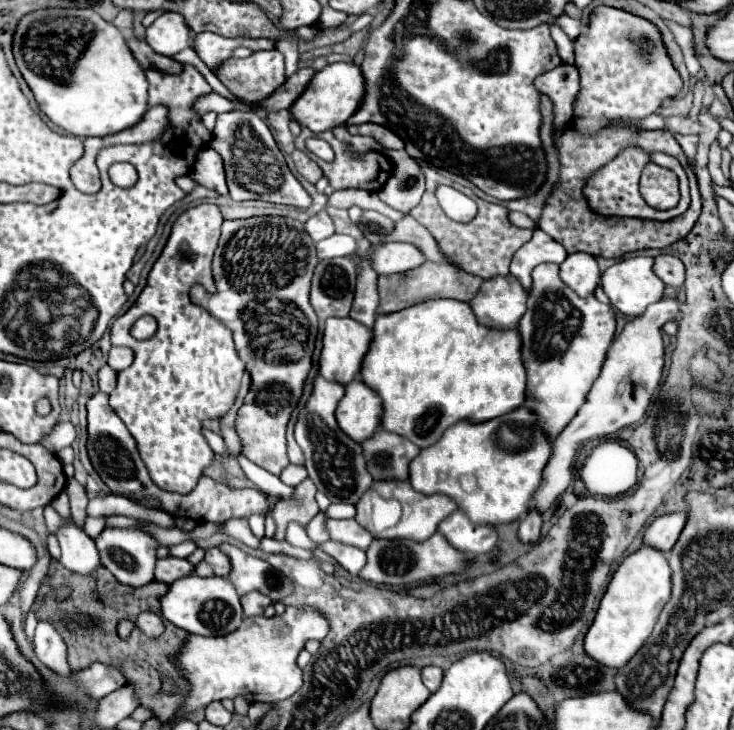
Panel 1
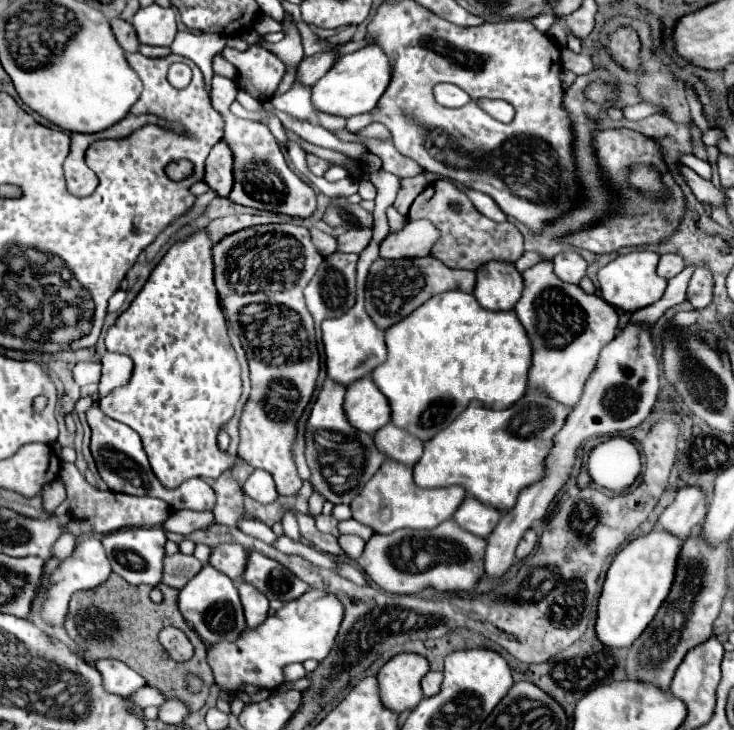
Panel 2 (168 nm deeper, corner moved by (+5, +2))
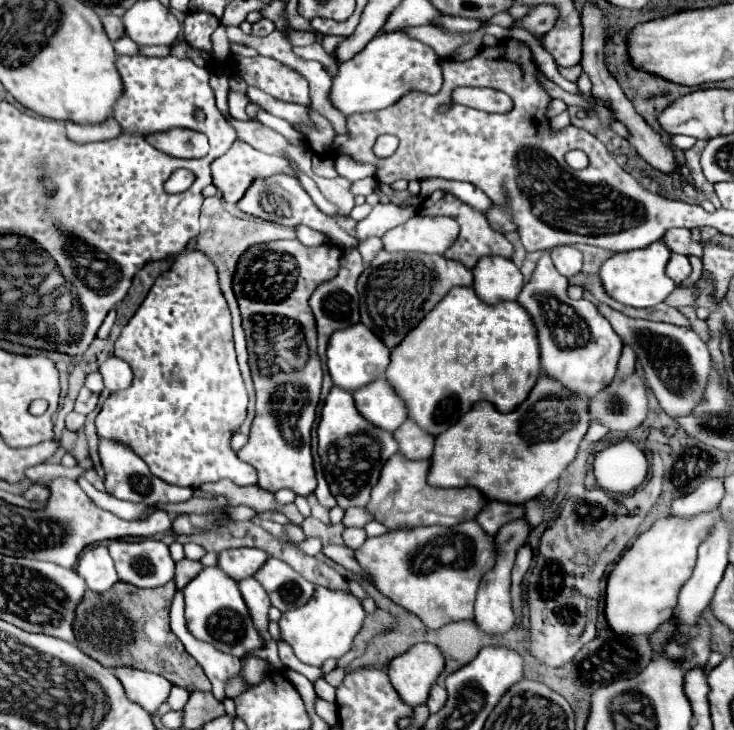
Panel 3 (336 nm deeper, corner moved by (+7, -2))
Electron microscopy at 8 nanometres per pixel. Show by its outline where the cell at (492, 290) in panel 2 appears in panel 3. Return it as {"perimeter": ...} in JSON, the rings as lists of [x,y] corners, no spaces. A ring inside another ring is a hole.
{"perimeter":[[[482,256],[472,268],[474,290],[486,304],[516,300],[524,282],[516,264],[502,256]]]}

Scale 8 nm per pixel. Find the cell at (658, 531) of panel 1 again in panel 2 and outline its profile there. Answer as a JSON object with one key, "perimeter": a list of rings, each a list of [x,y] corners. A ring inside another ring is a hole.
{"perimeter":[[[686,486],[678,490],[676,500],[656,520],[656,528],[686,538],[702,524],[706,516],[706,496],[700,488]]]}

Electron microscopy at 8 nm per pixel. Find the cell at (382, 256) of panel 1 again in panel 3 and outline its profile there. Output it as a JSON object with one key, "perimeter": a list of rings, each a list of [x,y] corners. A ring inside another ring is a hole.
{"perimeter":[[[412,216],[408,222],[384,234],[384,250],[388,252],[428,252],[444,254],[460,232],[456,220],[448,216]]]}

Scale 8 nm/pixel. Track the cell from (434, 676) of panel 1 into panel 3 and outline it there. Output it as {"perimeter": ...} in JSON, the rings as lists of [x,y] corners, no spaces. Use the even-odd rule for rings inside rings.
{"perimeter":[[[436,684],[436,686],[430,690],[430,698],[428,698],[428,702],[426,702],[428,708],[430,708],[430,712],[438,712],[438,710],[446,704],[446,698],[448,698],[448,696],[446,696],[446,690]]]}

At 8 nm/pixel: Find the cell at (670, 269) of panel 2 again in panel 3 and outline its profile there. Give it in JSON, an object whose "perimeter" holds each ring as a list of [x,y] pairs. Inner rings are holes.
{"perimeter":[[[672,254],[672,256],[670,256],[670,262],[668,262],[668,266],[666,266],[666,274],[668,274],[676,284],[684,282],[684,280],[690,276],[690,272],[692,272],[692,266],[690,266],[690,262],[688,262],[688,256],[680,256],[680,254]]]}

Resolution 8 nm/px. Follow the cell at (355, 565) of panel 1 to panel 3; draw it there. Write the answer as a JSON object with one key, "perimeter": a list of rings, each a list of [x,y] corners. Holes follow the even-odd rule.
{"perimeter":[[[344,528],[342,538],[344,538],[344,544],[346,544],[348,548],[356,550],[356,548],[360,548],[360,546],[364,544],[366,532],[364,532],[364,528]]]}

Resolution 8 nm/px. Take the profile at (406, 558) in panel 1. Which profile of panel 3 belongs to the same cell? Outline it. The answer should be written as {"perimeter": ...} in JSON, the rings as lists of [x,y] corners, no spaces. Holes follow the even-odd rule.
{"perimeter":[[[468,520],[456,526],[396,530],[366,538],[356,550],[356,560],[384,596],[416,614],[428,628],[438,630],[444,624],[474,618],[476,590],[482,576],[492,570],[496,550],[494,536],[488,536],[474,520]]]}

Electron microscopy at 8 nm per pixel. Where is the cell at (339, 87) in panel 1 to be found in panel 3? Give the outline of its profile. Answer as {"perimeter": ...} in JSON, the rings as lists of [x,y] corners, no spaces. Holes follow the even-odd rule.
{"perimeter":[[[390,32],[390,34],[378,34],[374,36],[368,46],[358,52],[352,60],[342,62],[334,80],[332,80],[332,92],[330,92],[330,100],[332,104],[342,110],[346,116],[348,114],[356,114],[356,112],[370,112],[370,110],[380,110],[380,108],[388,108],[392,104],[396,104],[400,98],[404,98],[404,94],[408,92],[428,92],[428,94],[436,94],[442,86],[442,70],[440,70],[440,56],[426,44],[410,38],[406,32]]]}

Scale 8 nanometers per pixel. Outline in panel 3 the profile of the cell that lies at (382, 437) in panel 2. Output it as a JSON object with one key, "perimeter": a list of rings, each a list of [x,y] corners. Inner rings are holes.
{"perimeter":[[[406,420],[396,432],[394,432],[400,452],[408,456],[410,460],[424,460],[430,458],[434,452],[434,436],[428,436],[416,422]]]}

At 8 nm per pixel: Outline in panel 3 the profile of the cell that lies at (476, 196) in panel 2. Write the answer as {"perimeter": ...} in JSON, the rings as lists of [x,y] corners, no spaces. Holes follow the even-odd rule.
{"perimeter":[[[422,180],[422,190],[420,190],[420,196],[430,196],[434,190],[444,190],[444,192],[450,192],[454,194],[456,198],[464,200],[466,204],[470,204],[472,208],[476,206],[480,212],[486,212],[490,208],[490,200],[472,184],[466,184],[466,182],[454,182],[454,180]]]}

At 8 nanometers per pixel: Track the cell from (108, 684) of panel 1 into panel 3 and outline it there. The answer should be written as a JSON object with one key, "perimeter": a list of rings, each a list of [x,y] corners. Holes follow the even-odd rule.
{"perimeter":[[[116,668],[116,676],[124,684],[128,698],[150,714],[154,714],[158,706],[164,704],[172,688],[172,682],[164,680],[164,676],[136,668]]]}

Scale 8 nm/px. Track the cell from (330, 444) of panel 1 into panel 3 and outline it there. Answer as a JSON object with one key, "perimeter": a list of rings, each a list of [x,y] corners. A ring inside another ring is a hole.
{"perimeter":[[[334,386],[324,402],[322,420],[318,424],[318,454],[322,460],[324,476],[330,484],[338,506],[366,506],[370,500],[370,490],[380,478],[380,470],[386,460],[398,452],[398,444],[392,432],[372,426],[360,416],[352,400],[352,392]]]}

